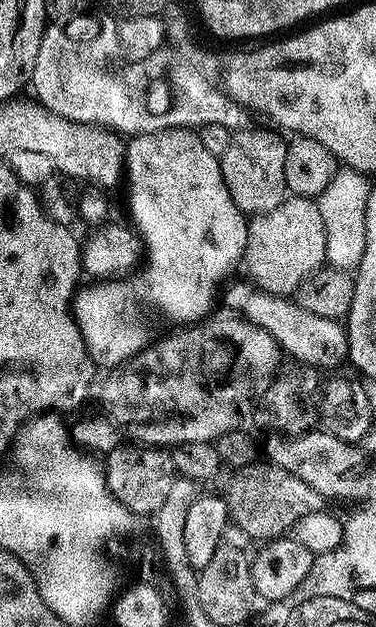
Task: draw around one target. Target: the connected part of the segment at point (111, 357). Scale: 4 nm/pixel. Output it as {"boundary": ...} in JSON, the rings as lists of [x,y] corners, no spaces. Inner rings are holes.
{"boundary":[[[89,283],[86,287],[78,288],[74,298],[74,317],[77,320],[85,346],[89,354],[93,357],[94,362],[98,366],[116,367],[134,357],[136,353],[140,353],[143,348],[143,340],[141,341],[141,329],[137,326],[137,313],[129,306],[129,301],[125,298],[125,293],[117,285],[109,285],[113,283]]]}

